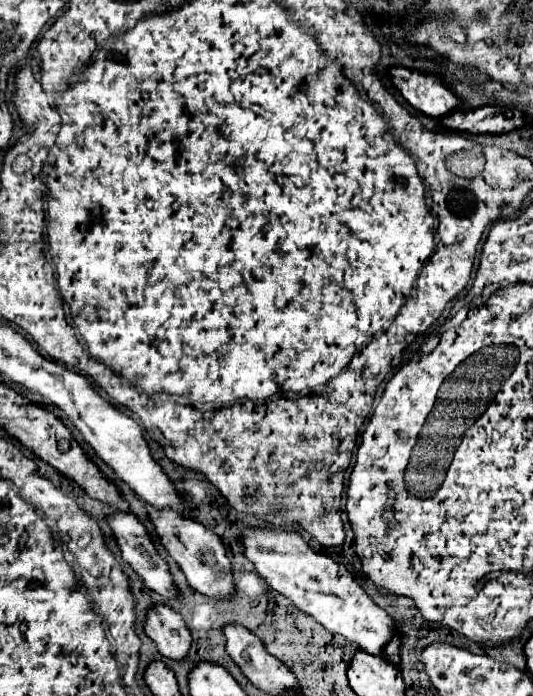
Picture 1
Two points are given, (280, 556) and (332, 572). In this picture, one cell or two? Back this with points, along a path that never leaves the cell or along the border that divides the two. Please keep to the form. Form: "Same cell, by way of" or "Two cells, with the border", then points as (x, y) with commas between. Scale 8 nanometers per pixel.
Same cell, by way of (326, 562)

